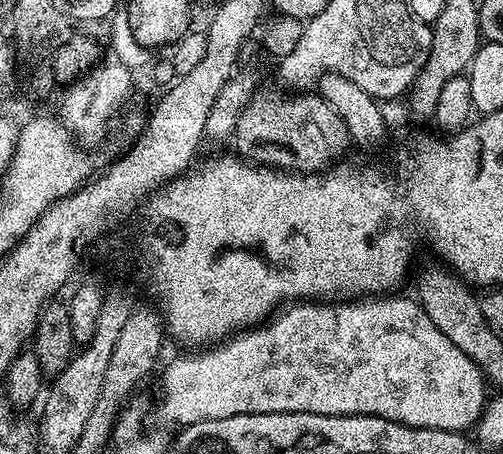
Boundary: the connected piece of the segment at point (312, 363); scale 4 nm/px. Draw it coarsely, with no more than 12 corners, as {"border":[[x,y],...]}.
{"border":[[415,299],[292,302],[168,364],[175,426],[471,429],[486,377]]}

